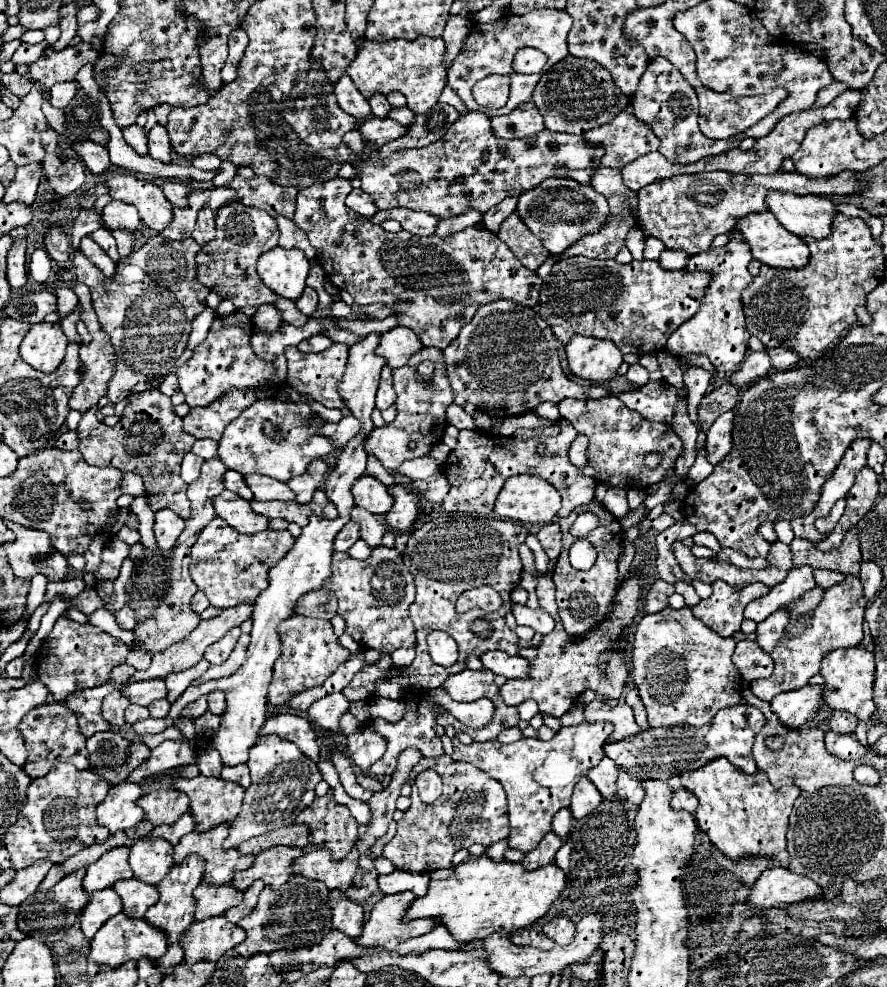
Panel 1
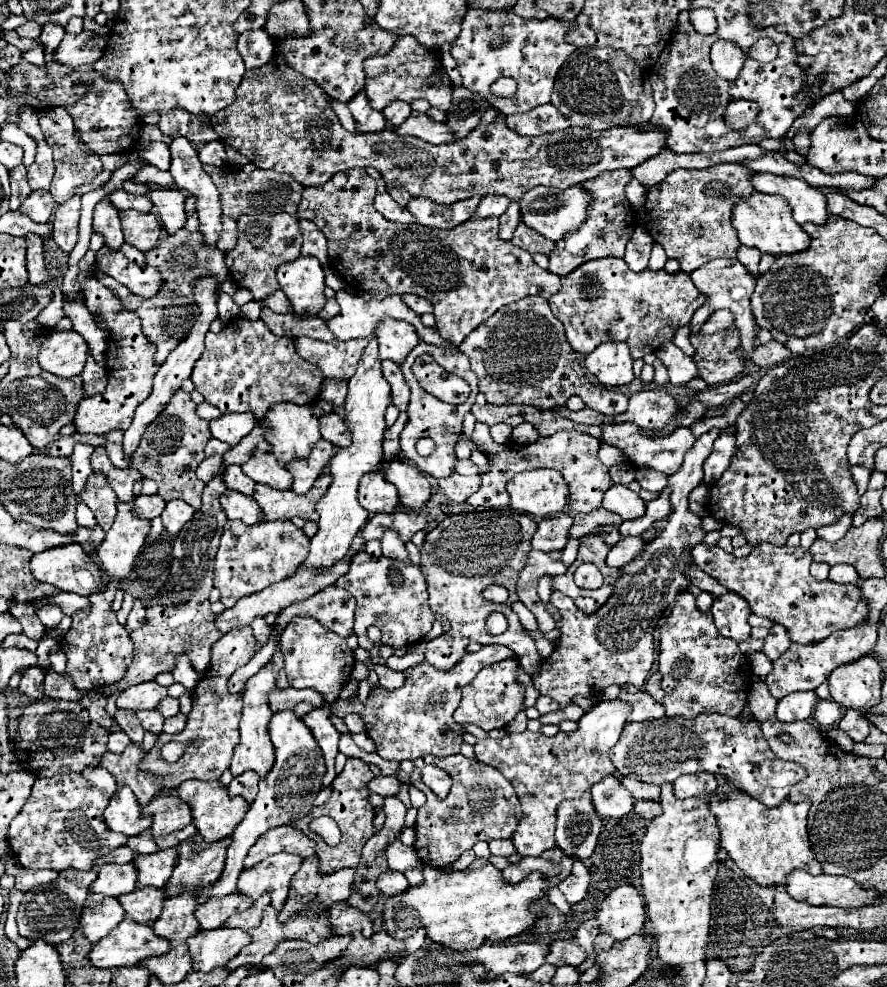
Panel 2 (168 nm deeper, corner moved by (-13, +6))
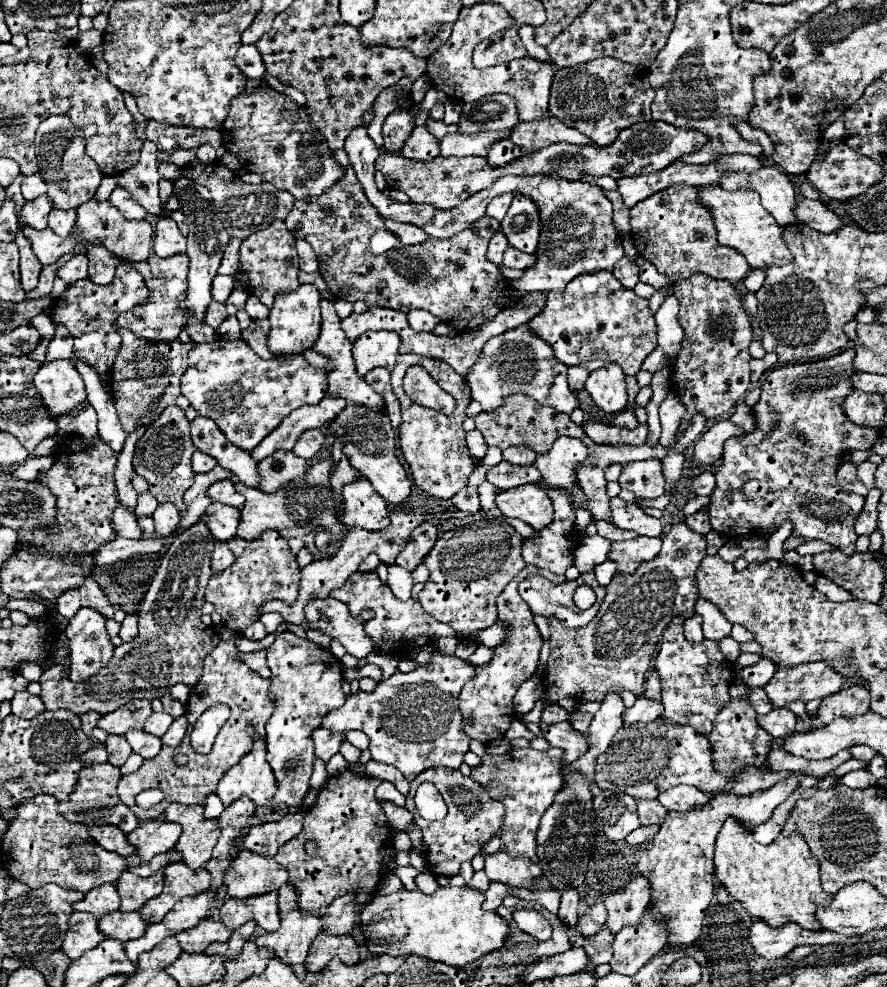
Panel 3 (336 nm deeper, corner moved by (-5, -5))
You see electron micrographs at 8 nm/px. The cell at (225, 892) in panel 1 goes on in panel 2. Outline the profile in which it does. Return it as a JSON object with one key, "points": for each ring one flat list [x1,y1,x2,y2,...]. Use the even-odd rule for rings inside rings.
{"points":[[231,893,227,897,209,897,205,903,197,905,195,917,201,929,217,929,217,927,223,927,229,915,237,911,245,911,251,905,253,905,253,899,241,893]]}

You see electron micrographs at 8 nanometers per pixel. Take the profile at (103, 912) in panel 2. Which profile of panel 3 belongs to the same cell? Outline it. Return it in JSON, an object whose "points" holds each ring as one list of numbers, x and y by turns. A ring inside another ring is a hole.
{"points":[[73,912,69,918,69,930,61,944,61,950,71,960,77,960,77,958,81,958,83,952,95,948,103,940,105,940,105,936,101,936,101,932,97,932,95,916,89,916,87,912]]}

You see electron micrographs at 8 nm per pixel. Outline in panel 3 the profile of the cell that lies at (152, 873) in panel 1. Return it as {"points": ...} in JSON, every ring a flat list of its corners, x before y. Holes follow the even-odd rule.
{"points":[[123,872,117,880,117,892,121,896,121,912,135,912,147,900,159,896,163,890,163,872,149,878,141,878,133,872]]}

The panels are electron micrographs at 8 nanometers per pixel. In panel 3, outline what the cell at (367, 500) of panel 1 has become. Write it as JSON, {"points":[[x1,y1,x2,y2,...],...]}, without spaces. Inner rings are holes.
{"points":[[361,478,345,484,341,492,343,512,339,522,347,528,363,528,369,532,377,532,389,526,389,508,387,502,375,492,369,480]]}

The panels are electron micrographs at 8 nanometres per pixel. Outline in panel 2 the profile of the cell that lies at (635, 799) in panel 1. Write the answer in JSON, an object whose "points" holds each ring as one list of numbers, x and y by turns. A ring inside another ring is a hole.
{"points":[[637,799,635,801,635,807,633,807,633,813,639,815,639,817,645,817,645,819,651,819,653,815,657,815,661,811,661,805,657,801,643,801,643,799]]}

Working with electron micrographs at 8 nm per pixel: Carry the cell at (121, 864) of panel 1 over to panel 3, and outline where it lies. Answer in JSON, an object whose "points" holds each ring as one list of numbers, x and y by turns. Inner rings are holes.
{"points":[[103,884,101,888,93,888,93,892,87,892,85,898,77,904,73,904,75,912,89,912,95,918,105,916,109,912,119,910,119,894,113,884]]}

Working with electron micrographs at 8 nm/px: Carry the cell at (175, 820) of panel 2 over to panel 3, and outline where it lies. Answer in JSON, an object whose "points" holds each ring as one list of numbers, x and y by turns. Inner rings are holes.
{"points":[[149,820,139,824,131,834,127,834,129,844,137,848,141,862,149,862,157,854,169,852,181,834,181,826,165,820]]}

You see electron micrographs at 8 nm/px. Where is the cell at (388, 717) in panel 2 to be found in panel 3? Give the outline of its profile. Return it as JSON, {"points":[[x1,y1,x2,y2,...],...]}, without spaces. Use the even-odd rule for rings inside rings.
{"points":[[441,652,431,654,431,662,403,674,395,672,389,680,381,680,373,692,355,692,347,696,341,708,323,718,329,730,361,730,371,740,371,756,375,762,395,766,409,782,427,768,447,766,457,770,469,750,469,736,463,732,459,712,459,692,473,678,475,666,457,656]]}

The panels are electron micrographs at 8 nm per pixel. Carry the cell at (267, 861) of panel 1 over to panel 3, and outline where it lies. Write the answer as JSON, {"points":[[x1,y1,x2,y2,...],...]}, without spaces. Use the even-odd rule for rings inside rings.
{"points":[[269,892,265,896,251,896,249,900,225,900,219,910,221,922,235,932,245,922,255,922,265,932,273,932,279,928,279,912,277,912,277,892]]}

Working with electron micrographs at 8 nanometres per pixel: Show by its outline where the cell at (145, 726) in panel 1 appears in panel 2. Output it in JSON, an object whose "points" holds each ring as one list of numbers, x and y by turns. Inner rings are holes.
{"points":[[177,713,175,717,169,717,169,719,165,719,163,733,171,733,171,735,175,735,175,733,181,733,181,729,185,727,185,721,187,721,187,715,183,715,183,713]]}

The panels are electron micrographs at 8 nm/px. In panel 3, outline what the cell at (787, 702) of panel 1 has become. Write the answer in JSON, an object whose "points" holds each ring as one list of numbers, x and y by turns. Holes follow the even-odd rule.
{"points":[[775,708,773,712,765,716,757,716,757,724,767,730,773,738,785,738,795,732,797,726,797,716,789,712,787,708]]}

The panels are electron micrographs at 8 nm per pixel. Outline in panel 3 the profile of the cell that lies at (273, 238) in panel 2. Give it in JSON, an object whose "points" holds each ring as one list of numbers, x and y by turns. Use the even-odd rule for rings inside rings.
{"points":[[275,220,271,226,251,234,241,246,241,260,245,260,243,272,249,274,247,290,255,294,265,306,273,306,275,296,281,292,293,292,299,286,297,272,299,272,299,256,295,250,295,238,287,230,283,220]]}

